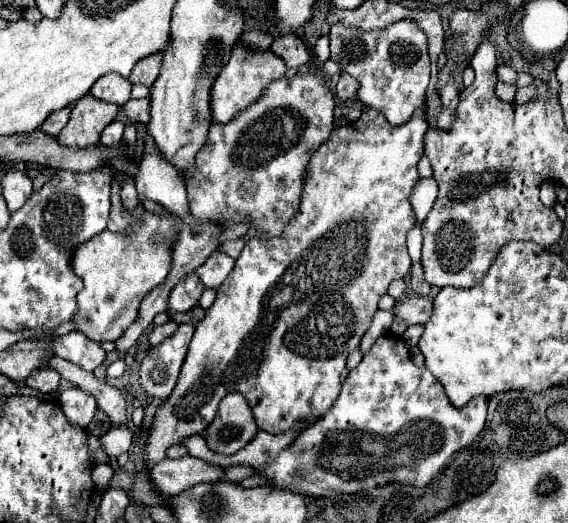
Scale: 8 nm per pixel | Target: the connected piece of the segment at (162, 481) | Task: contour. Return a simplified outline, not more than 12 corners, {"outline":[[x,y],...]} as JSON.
{"outline":[[187,454],[151,470],[161,494],[217,482],[225,468]]}

